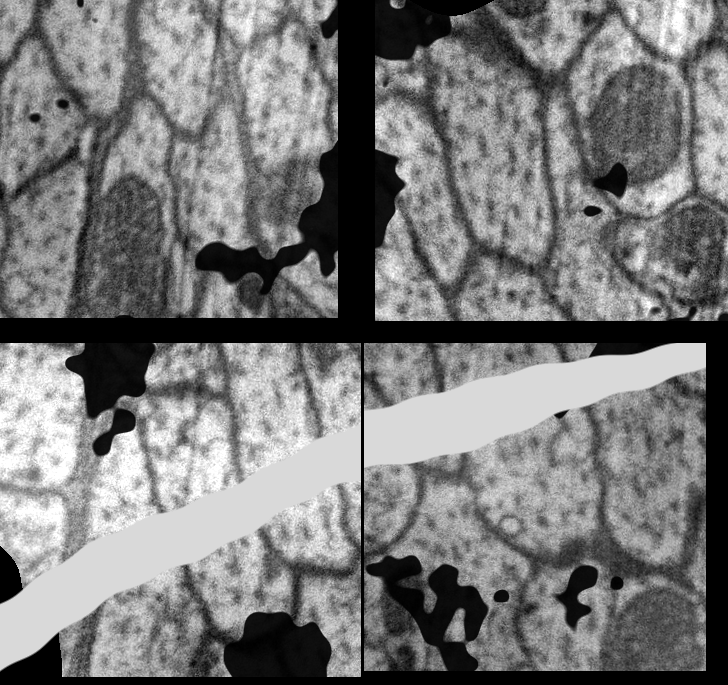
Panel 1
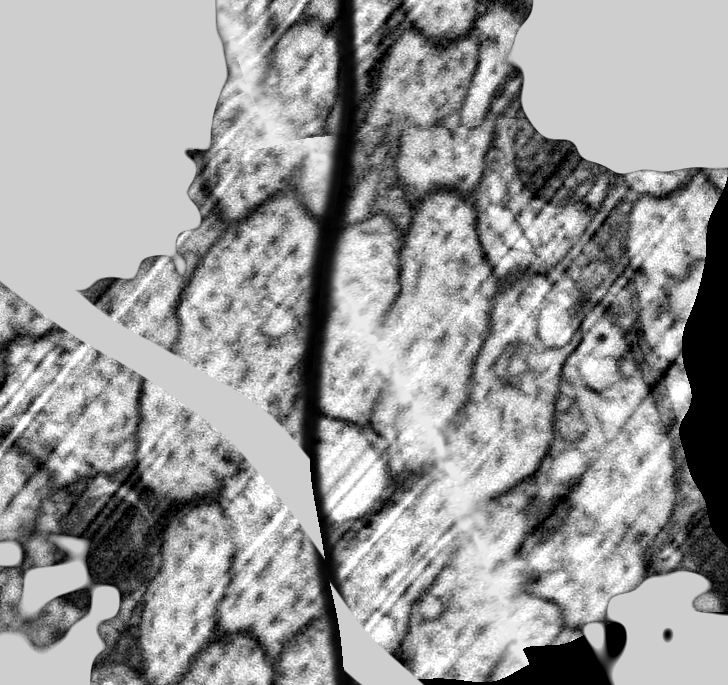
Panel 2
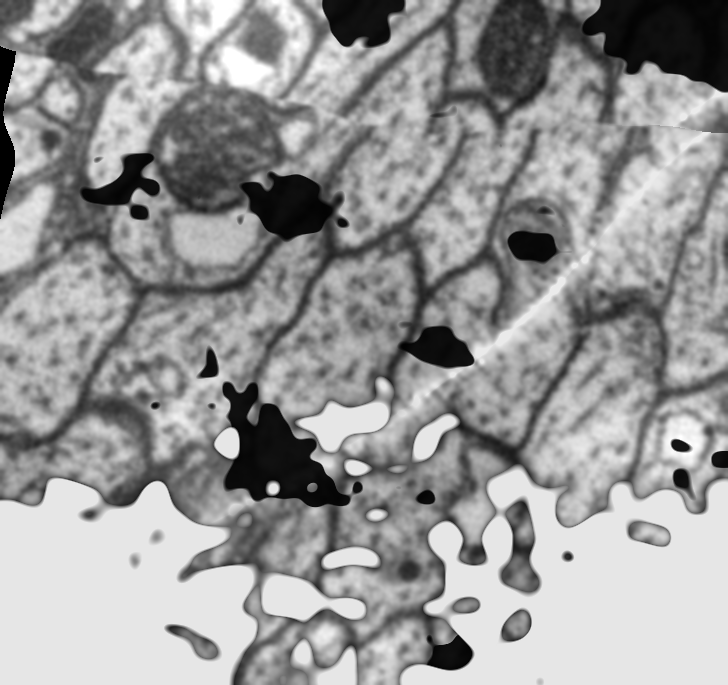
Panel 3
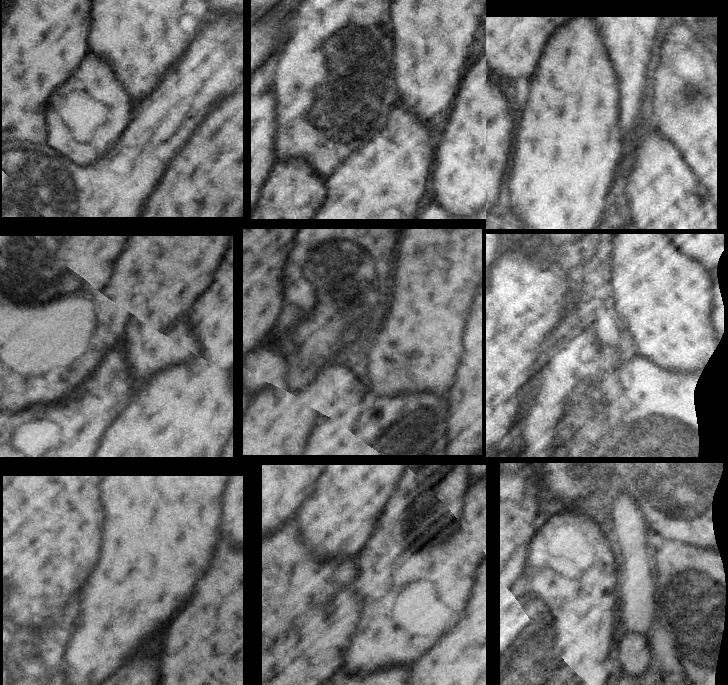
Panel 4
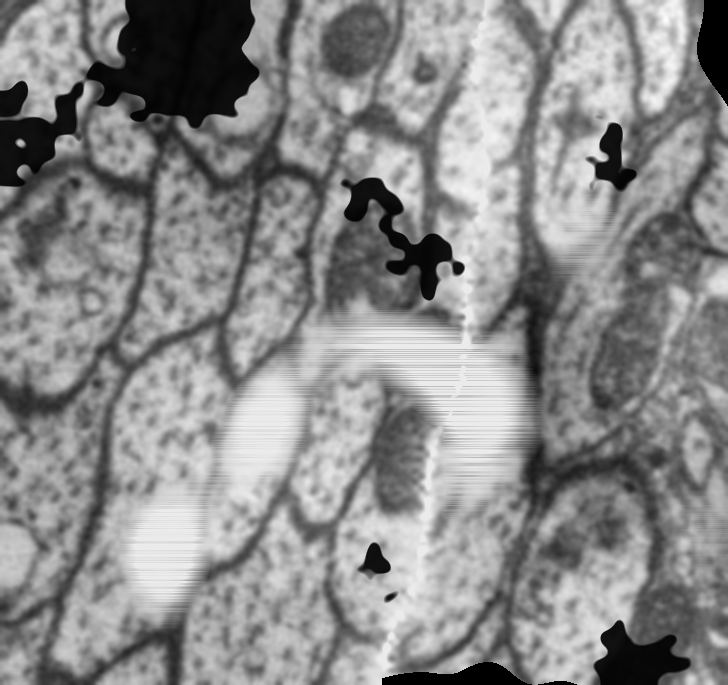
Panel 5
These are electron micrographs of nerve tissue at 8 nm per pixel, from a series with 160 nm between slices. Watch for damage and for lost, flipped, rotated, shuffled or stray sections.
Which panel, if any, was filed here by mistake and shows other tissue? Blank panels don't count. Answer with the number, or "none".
none

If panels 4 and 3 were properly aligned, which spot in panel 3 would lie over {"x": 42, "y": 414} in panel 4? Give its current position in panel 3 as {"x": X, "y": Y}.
{"x": 206, "y": 322}

